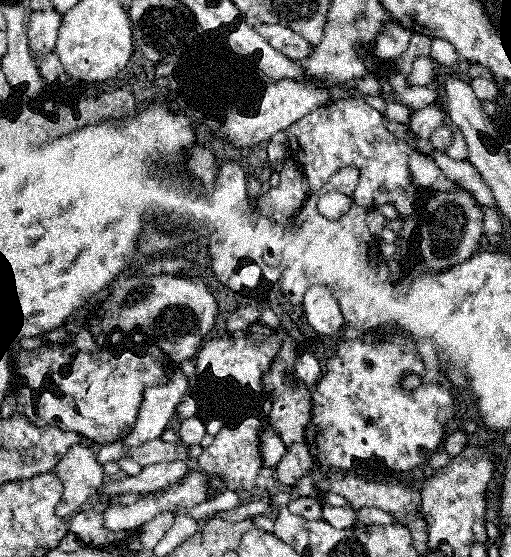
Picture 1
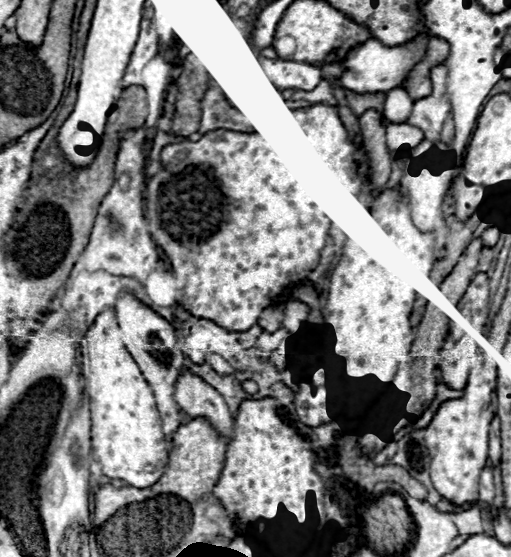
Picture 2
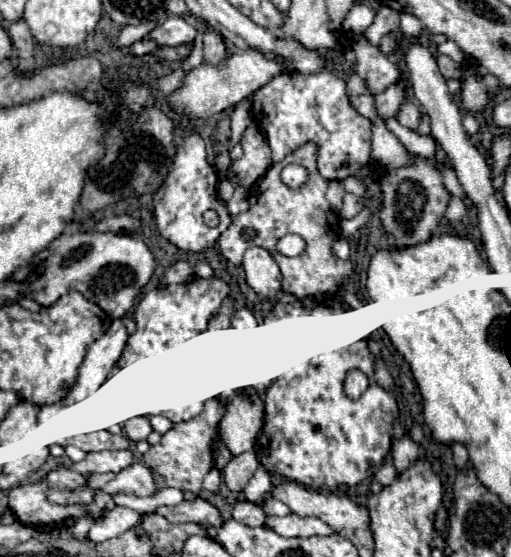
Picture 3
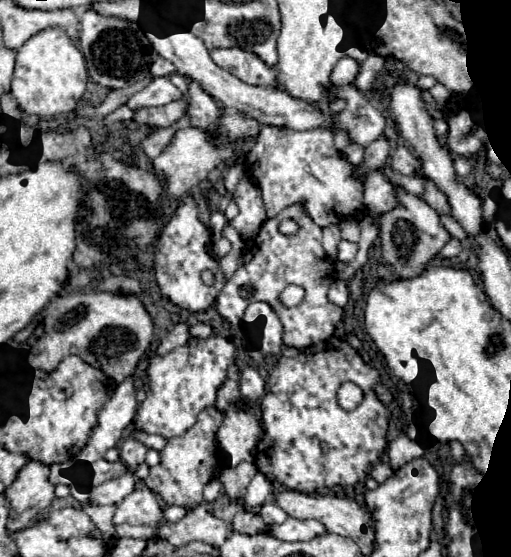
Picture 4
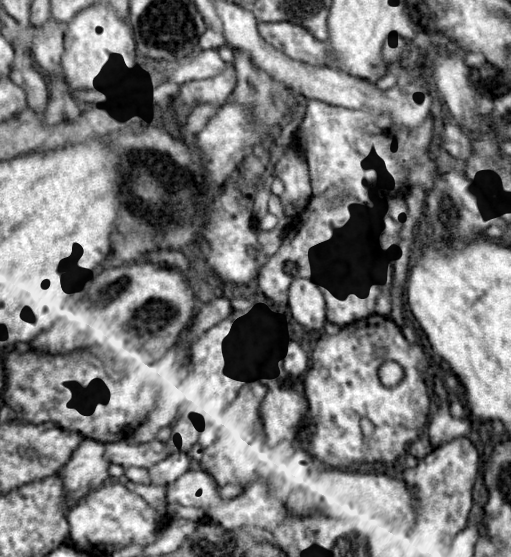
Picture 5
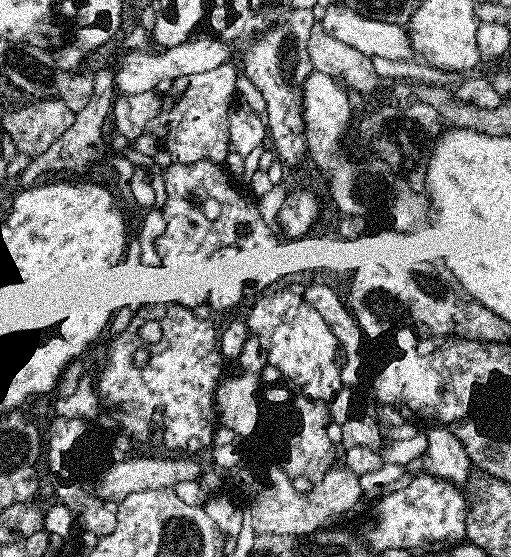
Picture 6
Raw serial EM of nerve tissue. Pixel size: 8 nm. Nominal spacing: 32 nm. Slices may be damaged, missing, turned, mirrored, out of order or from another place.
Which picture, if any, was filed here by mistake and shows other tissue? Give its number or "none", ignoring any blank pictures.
2

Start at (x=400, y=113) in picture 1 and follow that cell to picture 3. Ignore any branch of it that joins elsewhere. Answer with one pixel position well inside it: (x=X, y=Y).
(x=354, y=86)

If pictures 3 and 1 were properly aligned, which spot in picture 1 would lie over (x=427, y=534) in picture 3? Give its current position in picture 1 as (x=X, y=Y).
(x=480, y=511)

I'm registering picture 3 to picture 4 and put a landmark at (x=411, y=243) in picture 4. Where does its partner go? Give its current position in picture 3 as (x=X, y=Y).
(x=415, y=203)

